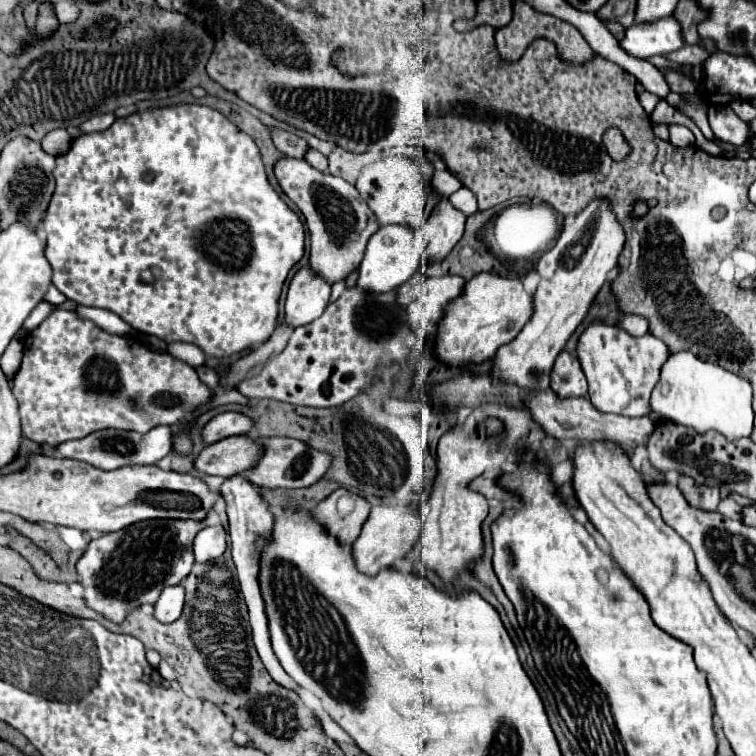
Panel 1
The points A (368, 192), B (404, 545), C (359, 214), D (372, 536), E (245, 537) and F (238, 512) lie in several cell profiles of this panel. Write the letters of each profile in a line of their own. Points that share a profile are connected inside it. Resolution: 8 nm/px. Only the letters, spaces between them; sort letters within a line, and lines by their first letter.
A
B D
C
E F

